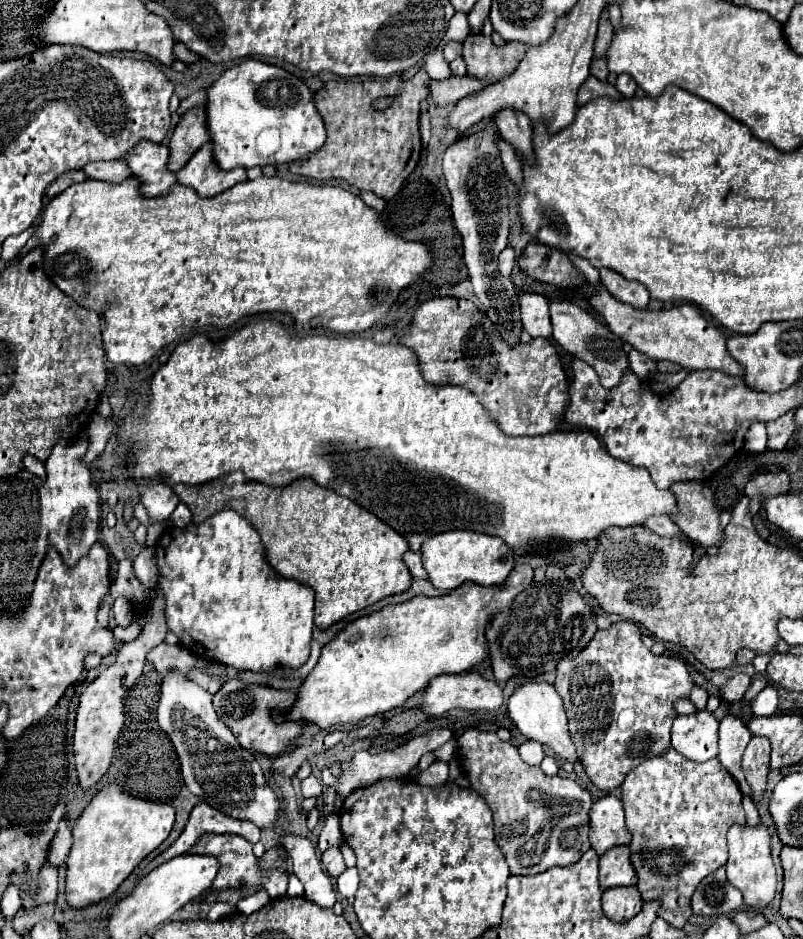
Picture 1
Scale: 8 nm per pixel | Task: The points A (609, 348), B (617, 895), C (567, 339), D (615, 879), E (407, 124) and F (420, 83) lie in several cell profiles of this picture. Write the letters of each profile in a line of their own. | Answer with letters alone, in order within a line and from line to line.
A C
B
D
E F

